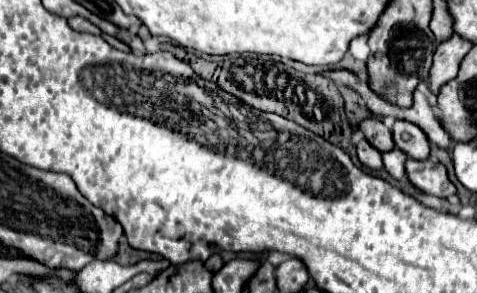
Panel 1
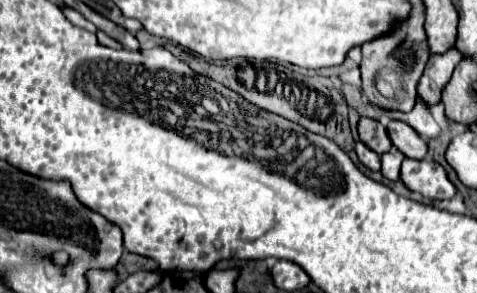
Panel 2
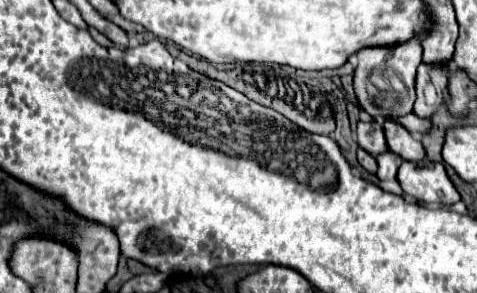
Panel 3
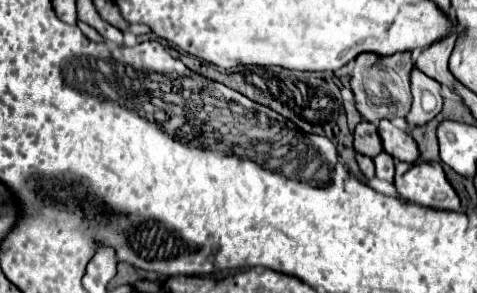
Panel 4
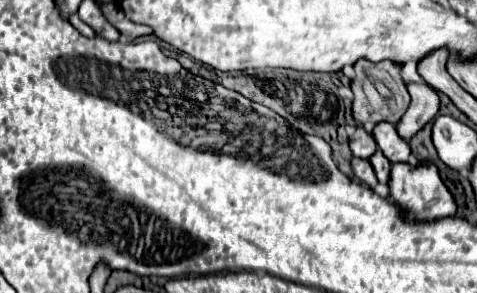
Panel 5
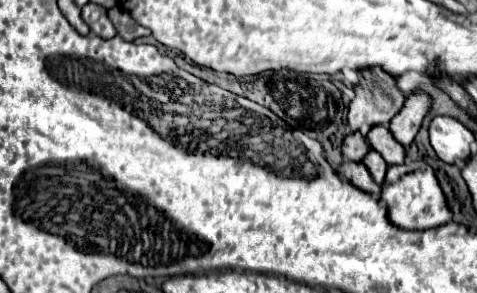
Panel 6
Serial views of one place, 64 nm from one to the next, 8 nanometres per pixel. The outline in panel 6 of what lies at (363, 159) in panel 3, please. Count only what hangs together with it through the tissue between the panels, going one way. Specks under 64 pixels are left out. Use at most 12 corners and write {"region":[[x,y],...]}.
{"region":[[344,160],[338,176],[378,198],[380,186],[362,162]]}

